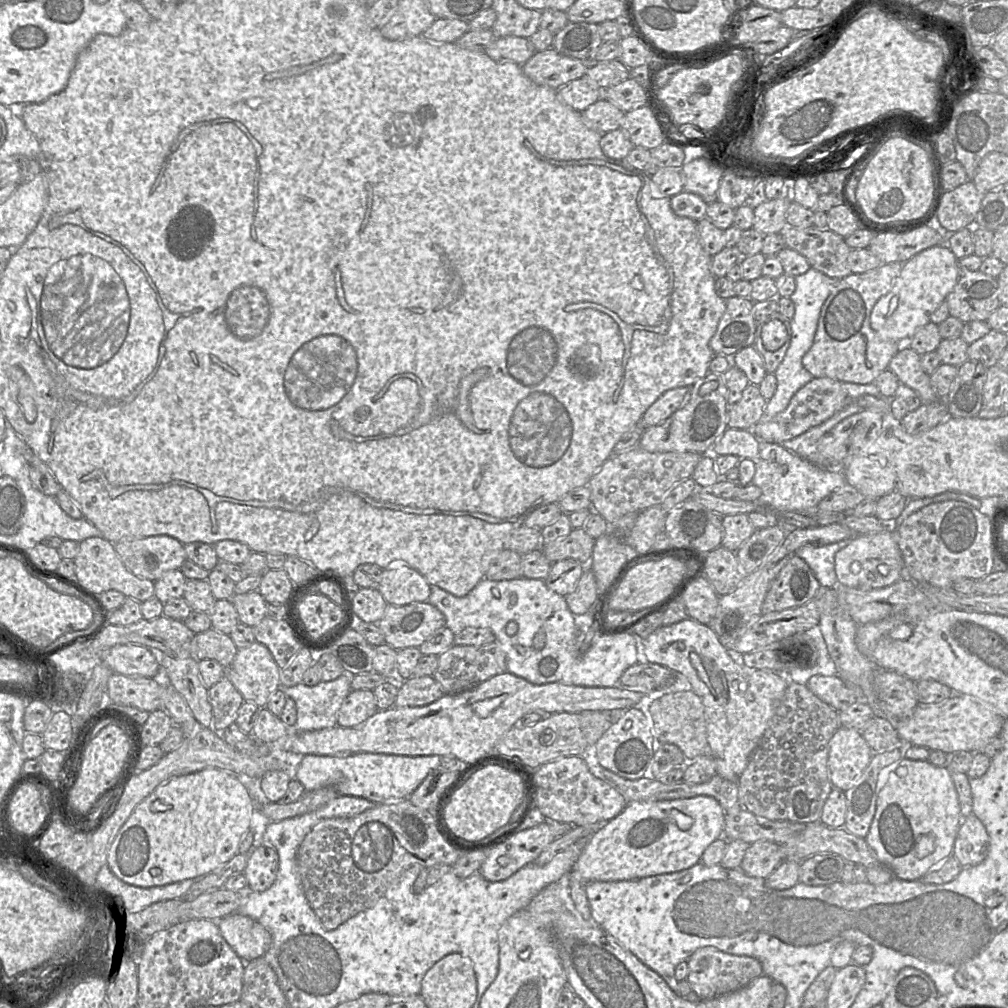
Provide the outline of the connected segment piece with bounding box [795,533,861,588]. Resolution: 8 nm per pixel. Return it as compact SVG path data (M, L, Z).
M853 534L850 538L841 540L836 543L827 544L824 546L802 546L796 550L795 555L803 559L809 568L811 569L813 575L818 580L819 584L822 588L835 587L837 585L837 577L835 573L835 555L842 548L846 547L852 540L854 535L861 534Z

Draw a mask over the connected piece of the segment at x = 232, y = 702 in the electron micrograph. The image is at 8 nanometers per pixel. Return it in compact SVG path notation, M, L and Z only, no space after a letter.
M226 676L208 688L208 697L212 707L212 728L222 732L235 723L244 699Z

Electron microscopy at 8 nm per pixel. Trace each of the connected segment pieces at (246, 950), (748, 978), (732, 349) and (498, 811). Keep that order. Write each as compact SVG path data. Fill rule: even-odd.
M233 913L211 921L218 922L221 935L244 962L263 957L271 946L270 932L248 916Z
M712 946L697 949L690 956L687 963L689 973L686 980L689 982L692 991L698 995L700 1000L709 1000L735 992L764 974L762 964L756 958L728 954Z
M733 296L725 300L725 312L709 345L715 355L733 357L741 349L753 346L757 323L750 298Z
M489 765L475 772L447 801L445 821L457 836L470 841L481 840L509 822L522 796L523 784L518 775Z

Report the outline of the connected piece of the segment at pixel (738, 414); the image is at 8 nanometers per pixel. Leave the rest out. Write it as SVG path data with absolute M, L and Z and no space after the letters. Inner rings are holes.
M749 384L741 399L728 407L727 426L732 429L751 430L762 419L767 400L757 385Z

